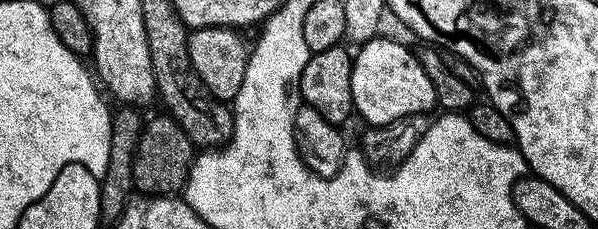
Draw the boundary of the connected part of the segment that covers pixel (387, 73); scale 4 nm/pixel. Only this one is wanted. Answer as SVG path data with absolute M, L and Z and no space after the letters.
M379 34L357 49L352 66L352 98L354 111L363 116L370 126L391 124L394 120L405 120L417 112L429 113L435 107L432 82L424 74L417 55L409 52L398 40L389 40Z

